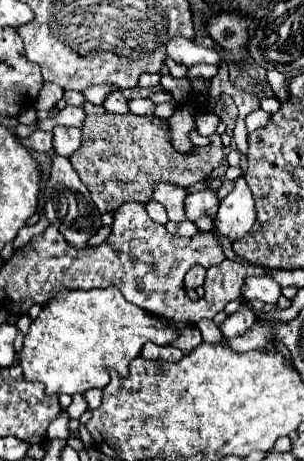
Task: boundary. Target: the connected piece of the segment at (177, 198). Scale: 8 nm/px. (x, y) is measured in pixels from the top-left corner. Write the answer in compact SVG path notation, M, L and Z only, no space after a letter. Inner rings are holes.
M159 183L155 185L153 199L161 203L167 209L169 221L185 221L185 211L183 211L183 199L187 197L187 191L169 183Z

